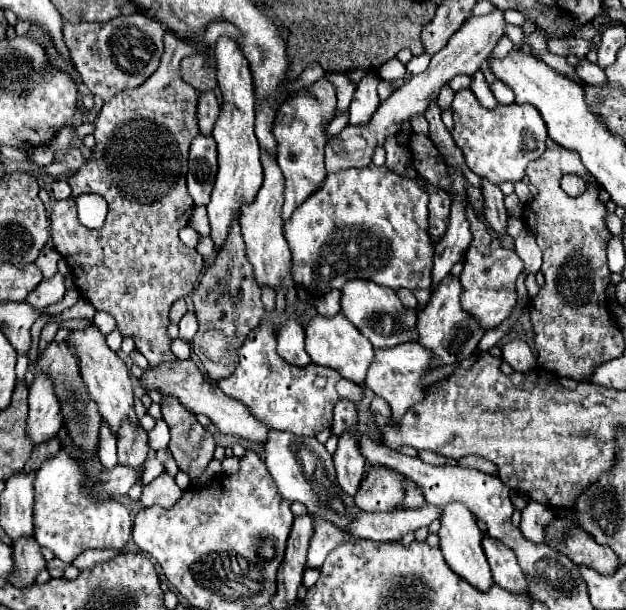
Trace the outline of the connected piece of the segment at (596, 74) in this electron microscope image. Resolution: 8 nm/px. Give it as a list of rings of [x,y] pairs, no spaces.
[[[581,59],[577,65],[577,73],[581,79],[585,79],[589,85],[603,85],[605,83],[605,71],[599,65],[589,63],[587,59]]]

